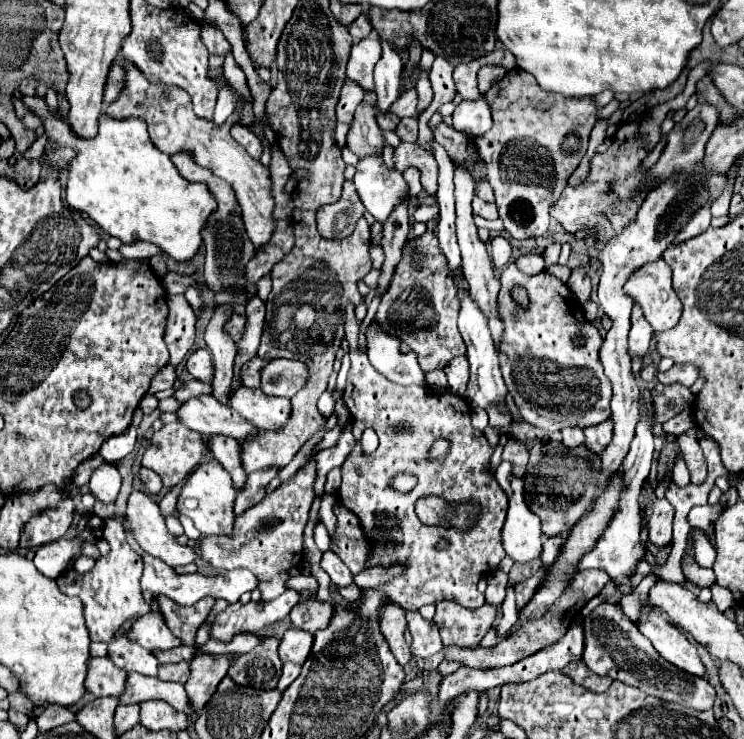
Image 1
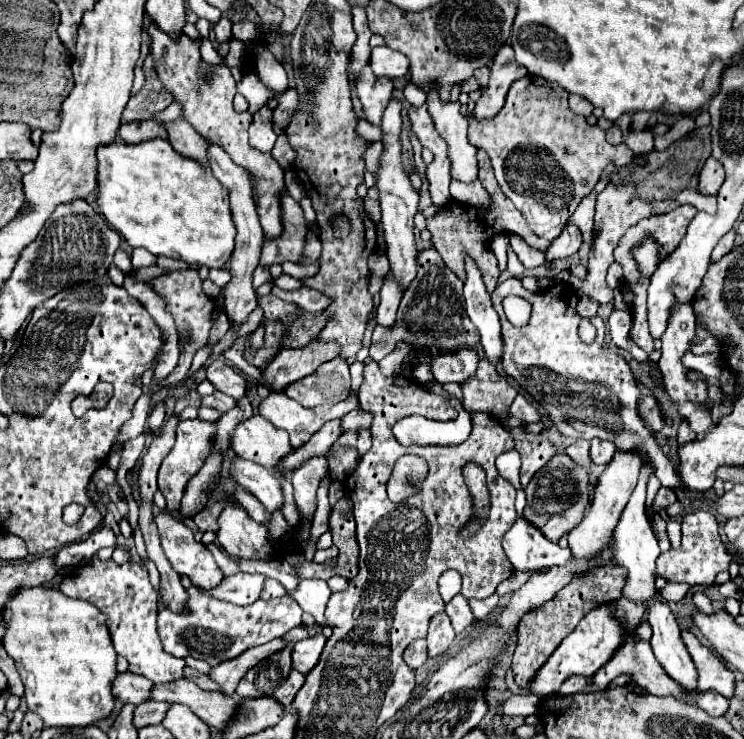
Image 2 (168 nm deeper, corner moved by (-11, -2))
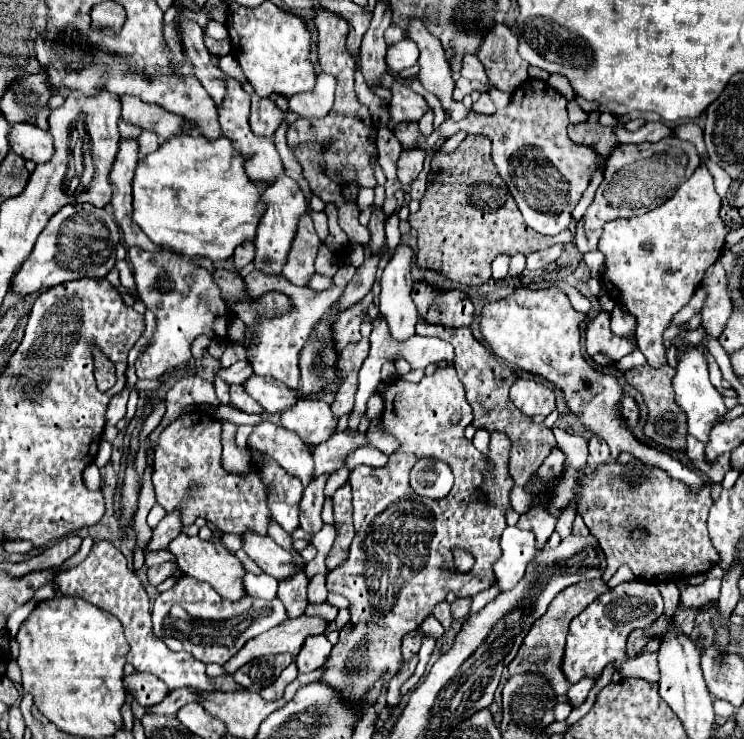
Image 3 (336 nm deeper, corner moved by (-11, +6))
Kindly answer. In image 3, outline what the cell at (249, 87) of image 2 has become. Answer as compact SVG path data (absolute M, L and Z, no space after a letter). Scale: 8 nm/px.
M227 1L229 7L229 17L227 17L227 29L229 29L229 39L233 47L233 57L239 61L239 65L245 71L245 77L249 79L251 87L255 89L255 95L259 97L269 97L271 93L279 93L285 97L291 97L295 93L305 93L315 87L317 73L315 67L309 59L311 53L311 33L307 29L307 23L301 17L295 17L291 13L281 11L273 3L263 3L259 7L243 7L235 1Z

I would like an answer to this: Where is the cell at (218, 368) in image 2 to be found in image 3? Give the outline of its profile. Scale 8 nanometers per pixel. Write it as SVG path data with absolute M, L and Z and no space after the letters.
M253 375L247 383L245 383L247 393L251 393L251 397L263 405L263 409L267 413L285 413L289 411L299 395L295 391L291 391L287 385L283 385L281 381L273 379L273 377L257 377Z

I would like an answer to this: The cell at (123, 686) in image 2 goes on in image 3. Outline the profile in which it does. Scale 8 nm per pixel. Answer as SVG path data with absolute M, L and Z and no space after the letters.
M133 673L133 675L125 677L125 689L143 707L153 707L153 705L161 703L169 693L169 687L151 673Z

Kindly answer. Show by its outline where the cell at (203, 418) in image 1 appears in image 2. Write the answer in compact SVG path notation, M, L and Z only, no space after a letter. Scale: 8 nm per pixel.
M253 415L233 429L231 449L239 457L259 465L275 467L293 447L283 429L277 429L261 415Z

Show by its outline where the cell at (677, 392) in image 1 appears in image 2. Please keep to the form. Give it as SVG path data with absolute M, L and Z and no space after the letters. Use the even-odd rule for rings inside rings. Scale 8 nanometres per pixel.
M647 395L639 401L639 415L643 417L643 421L647 423L647 427L651 431L661 431L667 425L667 419L661 413L661 407L657 403L655 395ZM643 413L643 415L641 415Z

